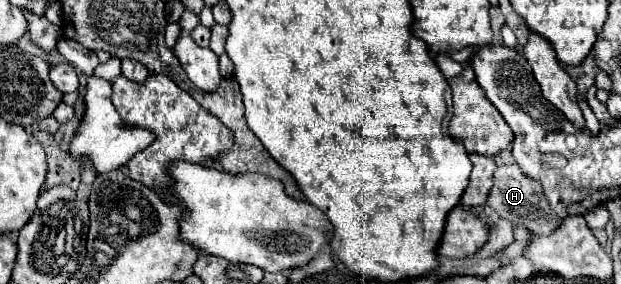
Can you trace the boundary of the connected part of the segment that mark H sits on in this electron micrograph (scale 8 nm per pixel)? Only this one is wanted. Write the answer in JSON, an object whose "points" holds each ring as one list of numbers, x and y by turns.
{"points":[[499,165,493,181,495,183,493,183,493,189,489,193,487,205,499,217,509,219,513,225,521,223,521,225,529,227,531,231,535,231,537,235,551,235,559,227,559,217,549,207,547,199,543,195,543,187,539,187,539,183,535,183,533,179,527,179,527,175,523,175,519,165]]}

